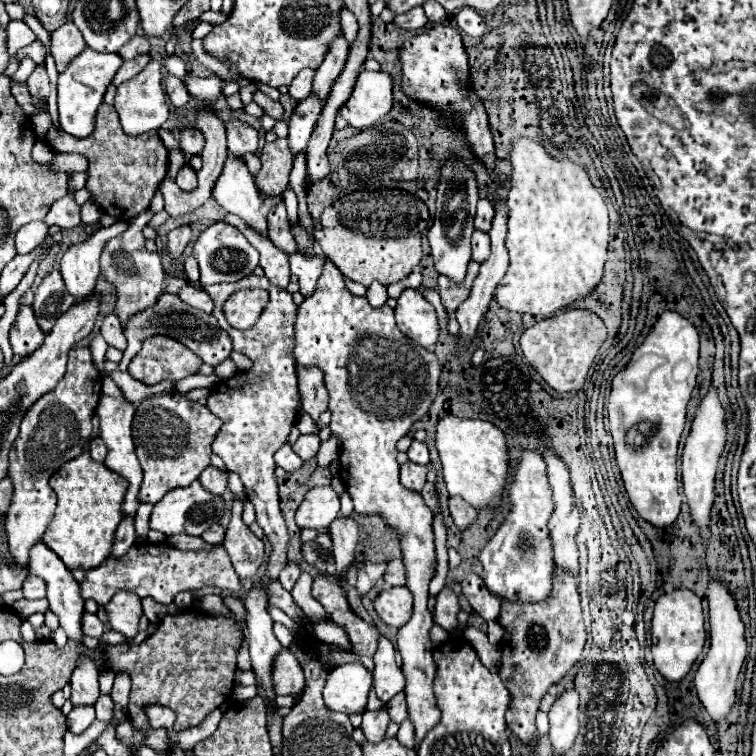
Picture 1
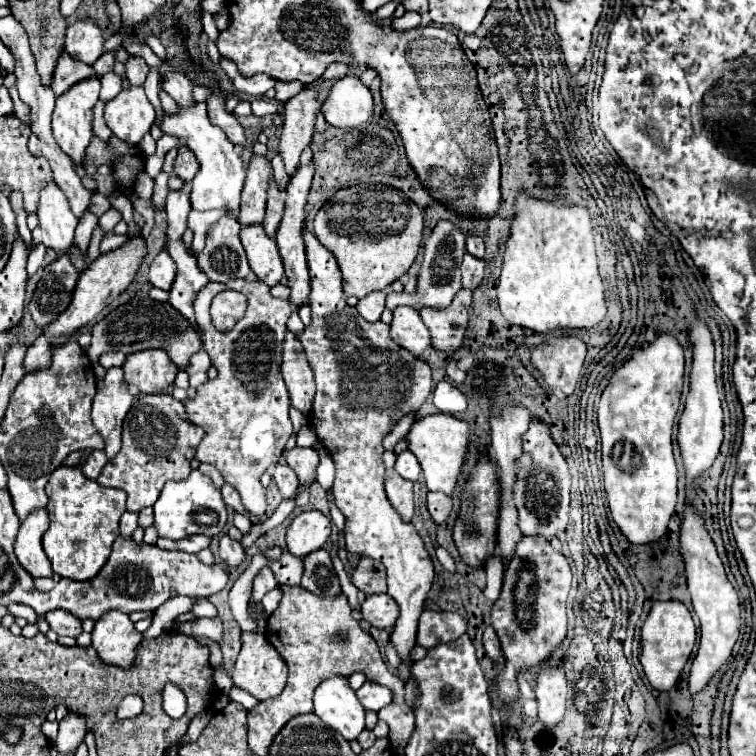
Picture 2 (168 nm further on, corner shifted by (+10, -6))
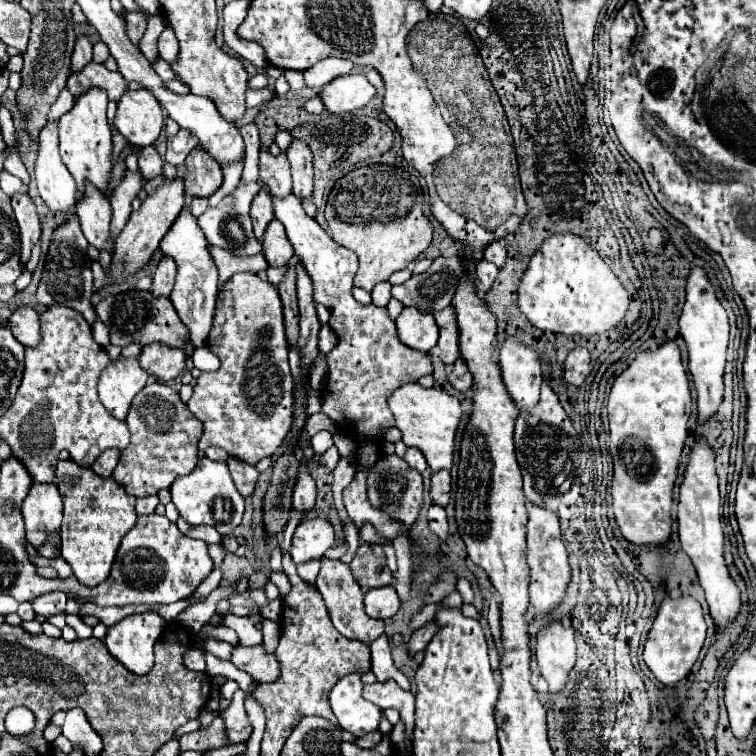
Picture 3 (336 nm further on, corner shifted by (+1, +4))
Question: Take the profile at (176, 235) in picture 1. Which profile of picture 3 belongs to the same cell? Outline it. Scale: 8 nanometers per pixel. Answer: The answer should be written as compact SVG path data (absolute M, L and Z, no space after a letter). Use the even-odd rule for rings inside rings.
M163 256L161 262L157 264L151 292L153 292L155 296L169 296L169 294L171 294L171 288L173 288L173 284L175 284L175 274L177 274L175 260L173 260L171 256Z

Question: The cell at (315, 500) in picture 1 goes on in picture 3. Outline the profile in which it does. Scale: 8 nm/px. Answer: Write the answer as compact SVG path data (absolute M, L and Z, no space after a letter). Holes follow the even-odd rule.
M323 514L311 520L301 520L293 534L291 558L295 564L321 558L335 544L335 530Z

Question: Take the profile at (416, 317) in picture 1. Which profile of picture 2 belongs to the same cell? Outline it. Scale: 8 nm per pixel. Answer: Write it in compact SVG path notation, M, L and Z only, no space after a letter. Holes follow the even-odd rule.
M400 306L394 310L390 336L398 346L414 356L422 356L424 350L430 346L430 332L420 320L418 310L412 310L408 306Z

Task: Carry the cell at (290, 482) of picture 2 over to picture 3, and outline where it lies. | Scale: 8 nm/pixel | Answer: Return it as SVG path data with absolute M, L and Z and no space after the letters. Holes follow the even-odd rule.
M301 468L293 488L293 506L297 510L311 510L315 504L315 494L315 480L305 468Z

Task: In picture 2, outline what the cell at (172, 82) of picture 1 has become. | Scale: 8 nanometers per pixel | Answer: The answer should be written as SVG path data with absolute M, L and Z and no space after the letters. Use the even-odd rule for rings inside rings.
M130 56L124 66L126 66L126 78L132 86L138 84L138 74L148 74L148 70L150 70L148 64L138 56Z

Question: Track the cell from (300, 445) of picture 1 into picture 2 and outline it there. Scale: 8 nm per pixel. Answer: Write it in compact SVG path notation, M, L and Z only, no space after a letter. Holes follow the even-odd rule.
M292 448L292 450L284 450L284 460L286 464L296 472L300 484L304 486L304 490L300 492L300 496L296 498L296 508L306 506L308 504L308 488L316 482L316 468L320 464L320 456L314 448Z

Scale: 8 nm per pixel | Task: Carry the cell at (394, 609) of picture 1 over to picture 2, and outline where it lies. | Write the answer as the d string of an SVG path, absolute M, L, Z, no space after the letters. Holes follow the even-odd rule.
M388 594L368 596L362 602L362 620L366 620L374 628L392 628L398 618L398 604Z

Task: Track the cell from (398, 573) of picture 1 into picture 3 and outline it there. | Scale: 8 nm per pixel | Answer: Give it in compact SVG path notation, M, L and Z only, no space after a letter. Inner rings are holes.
M361 544L349 566L355 580L363 588L379 588L391 584L393 572L389 570L385 552L379 544Z

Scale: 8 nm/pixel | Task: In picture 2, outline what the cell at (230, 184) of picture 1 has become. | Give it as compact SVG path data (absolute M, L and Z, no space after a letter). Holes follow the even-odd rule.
M194 104L190 108L180 108L176 114L166 114L162 116L162 120L158 122L158 128L168 134L174 136L178 140L184 142L184 146L188 146L198 164L200 170L196 174L196 178L192 180L192 192L190 192L190 202L194 210L214 210L214 208L230 208L230 214L238 214L238 206L240 206L240 192L244 186L244 168L242 168L242 160L234 150L234 144L226 138L226 134L214 126L206 114L206 104Z

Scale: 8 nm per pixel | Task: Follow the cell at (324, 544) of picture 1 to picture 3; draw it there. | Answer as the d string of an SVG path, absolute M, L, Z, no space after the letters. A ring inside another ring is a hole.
M321 558L321 570L319 570L319 576L317 576L317 582L315 582L317 590L321 592L325 604L327 604L327 610L329 610L329 616L333 620L333 626L345 636L345 638L351 638L351 640L359 640L359 642L365 642L365 644L371 644L377 636L383 634L383 620L375 620L375 618L369 618L363 610L363 594L361 594L361 586L357 584L357 580L353 578L349 566L341 560L331 560L331 558Z

